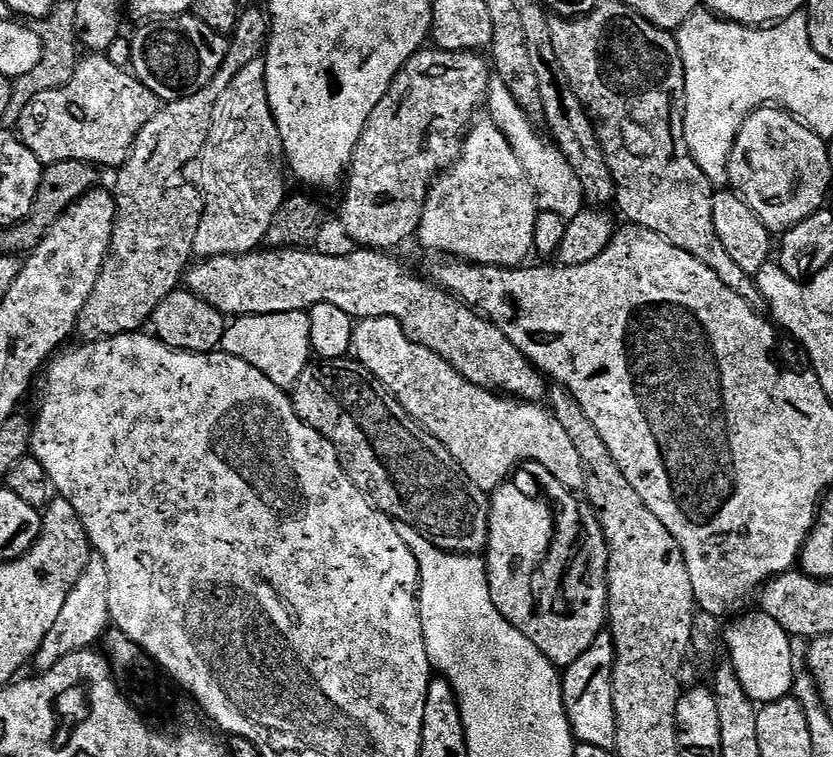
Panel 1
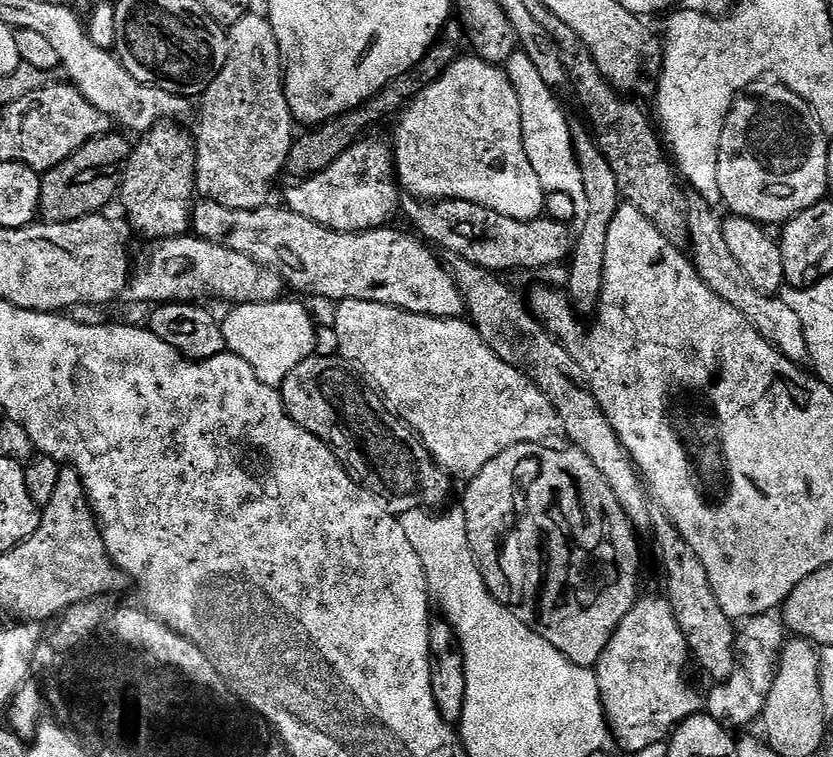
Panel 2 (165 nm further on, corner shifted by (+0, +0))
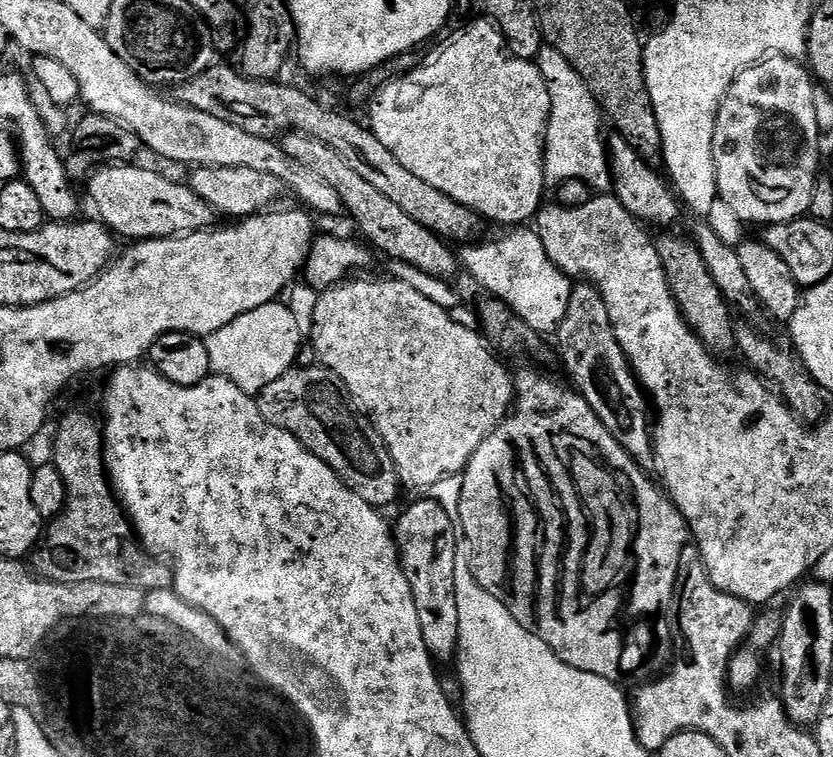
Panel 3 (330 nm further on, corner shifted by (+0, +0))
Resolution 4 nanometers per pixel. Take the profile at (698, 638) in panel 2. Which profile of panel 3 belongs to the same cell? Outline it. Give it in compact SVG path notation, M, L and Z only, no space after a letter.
M576 282L572 285L570 302L566 314L563 315L561 325L558 326L554 341L560 351L560 360L568 371L567 379L571 387L580 393L581 398L594 410L598 422L606 426L606 430L622 446L622 450L636 461L644 470L654 464L654 432L650 427L650 408L646 403L645 393L642 391L627 358L624 357L622 346L616 337L616 327L610 322L610 310L606 310L606 302L602 298L600 289L591 282Z

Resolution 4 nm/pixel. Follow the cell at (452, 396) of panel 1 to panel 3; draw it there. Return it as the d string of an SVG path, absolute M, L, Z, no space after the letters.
M360 278L319 293L320 301L312 312L312 348L317 361L336 375L349 401L380 435L405 489L432 488L447 476L459 477L478 446L513 411L513 373L495 360L479 331L471 332L452 320L451 311L436 306L404 282L356 279Z

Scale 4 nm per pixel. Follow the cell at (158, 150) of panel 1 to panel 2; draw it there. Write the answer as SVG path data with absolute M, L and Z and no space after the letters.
M176 122L155 124L135 141L124 180L120 183L119 203L124 203L128 224L148 242L169 240L189 231L196 191L196 146Z

